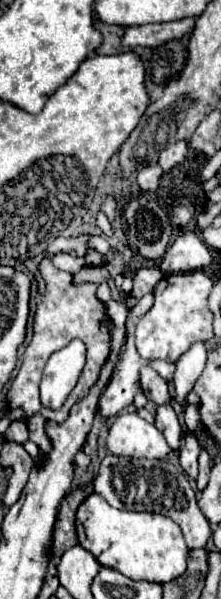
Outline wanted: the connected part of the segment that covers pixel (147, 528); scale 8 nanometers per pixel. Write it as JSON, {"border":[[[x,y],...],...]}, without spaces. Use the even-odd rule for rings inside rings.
{"border":[[[90,493],[78,507],[76,531],[80,545],[90,551],[102,567],[116,569],[134,581],[168,583],[186,571],[188,547],[182,531],[164,515],[120,511],[110,507],[98,493]]]}

